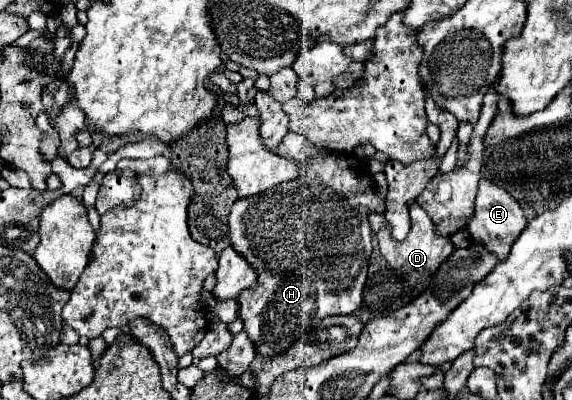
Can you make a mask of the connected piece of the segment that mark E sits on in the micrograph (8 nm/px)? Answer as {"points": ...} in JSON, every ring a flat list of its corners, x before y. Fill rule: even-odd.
{"points":[[485,179,479,183,479,193,477,193,477,199,475,199,475,215,469,219,469,227,467,227,473,241,481,243,499,261,505,261,509,251,511,251,511,245,517,241,517,237,527,227,527,223,529,221,525,217,521,205,505,189,493,185]]}

